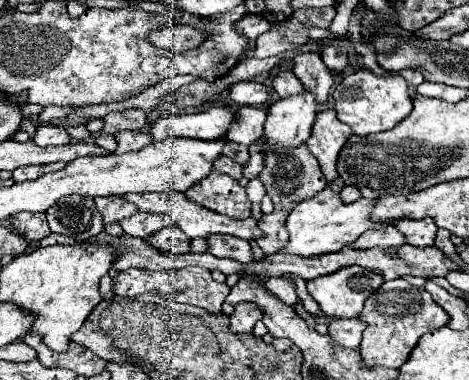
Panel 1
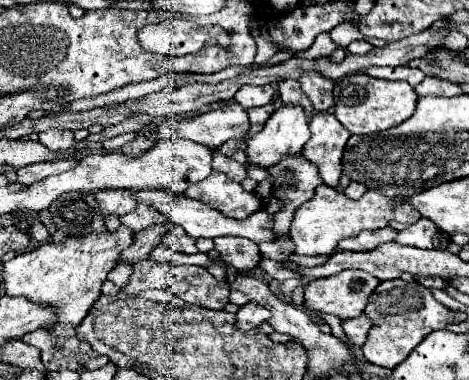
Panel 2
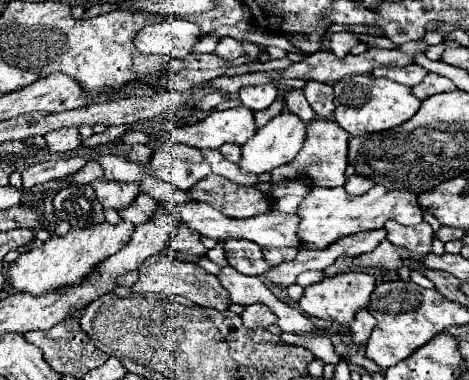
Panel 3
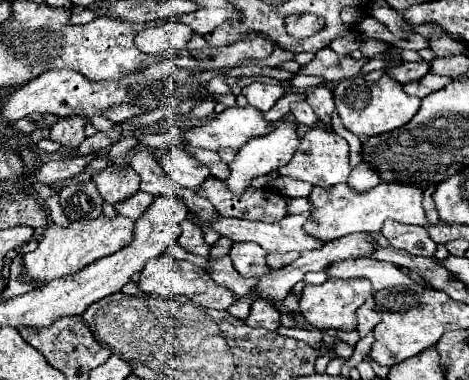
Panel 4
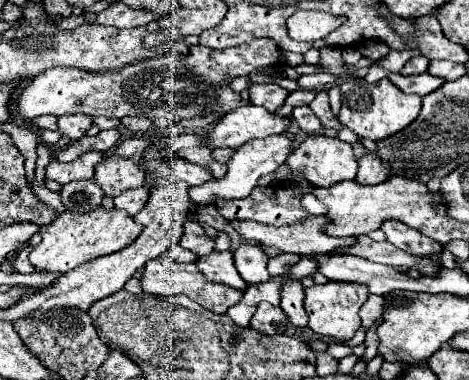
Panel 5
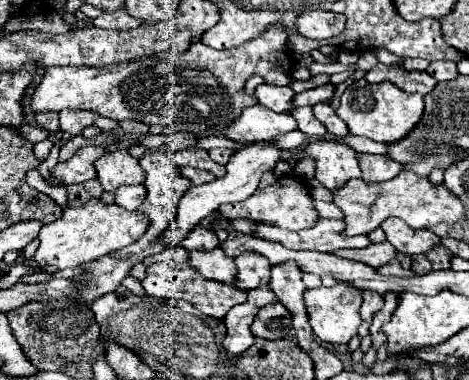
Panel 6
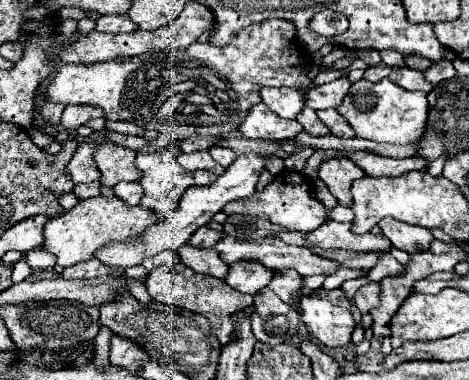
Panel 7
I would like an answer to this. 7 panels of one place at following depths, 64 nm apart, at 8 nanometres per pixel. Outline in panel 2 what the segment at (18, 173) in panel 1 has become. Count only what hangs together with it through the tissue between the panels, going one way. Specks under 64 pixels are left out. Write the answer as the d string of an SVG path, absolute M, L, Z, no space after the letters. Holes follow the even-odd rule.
M58 160L58 162L40 162L40 164L30 164L30 166L24 166L20 170L16 170L18 174L18 182L20 184L34 184L46 176L52 176L52 174L60 174L60 172L66 172L70 168L76 166L78 160Z

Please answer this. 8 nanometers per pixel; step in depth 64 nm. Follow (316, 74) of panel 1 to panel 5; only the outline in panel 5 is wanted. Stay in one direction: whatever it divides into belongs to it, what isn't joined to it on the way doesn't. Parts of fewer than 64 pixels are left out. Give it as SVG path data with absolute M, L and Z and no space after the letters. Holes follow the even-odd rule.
M320 90L316 92L316 100L312 100L310 104L312 112L320 118L324 128L332 128L332 130L340 130L340 122L334 118L332 110L330 110L330 100L328 100L328 92Z

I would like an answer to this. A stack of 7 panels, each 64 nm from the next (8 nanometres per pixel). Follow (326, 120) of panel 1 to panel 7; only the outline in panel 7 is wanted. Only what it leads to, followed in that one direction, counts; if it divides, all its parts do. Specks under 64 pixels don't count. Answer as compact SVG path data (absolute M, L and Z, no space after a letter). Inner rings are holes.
M348 156L330 158L318 166L318 178L328 186L328 190L338 198L342 206L348 206L352 202L350 184L362 176L362 168L356 166Z

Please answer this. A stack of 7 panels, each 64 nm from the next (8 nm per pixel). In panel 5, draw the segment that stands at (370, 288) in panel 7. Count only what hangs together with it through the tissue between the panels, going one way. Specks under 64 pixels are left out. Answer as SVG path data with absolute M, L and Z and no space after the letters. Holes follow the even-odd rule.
M370 294L368 300L366 300L366 304L360 308L358 316L362 320L362 328L364 330L368 330L376 320L380 320L380 316L382 316L382 302L384 302L382 296Z

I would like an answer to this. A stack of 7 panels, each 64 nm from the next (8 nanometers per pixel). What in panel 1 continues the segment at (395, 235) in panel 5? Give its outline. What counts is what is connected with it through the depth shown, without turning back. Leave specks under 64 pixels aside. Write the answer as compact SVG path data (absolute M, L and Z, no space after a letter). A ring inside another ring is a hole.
M432 218L396 220L396 228L406 236L406 242L412 246L432 246L436 238L436 230L438 230Z

